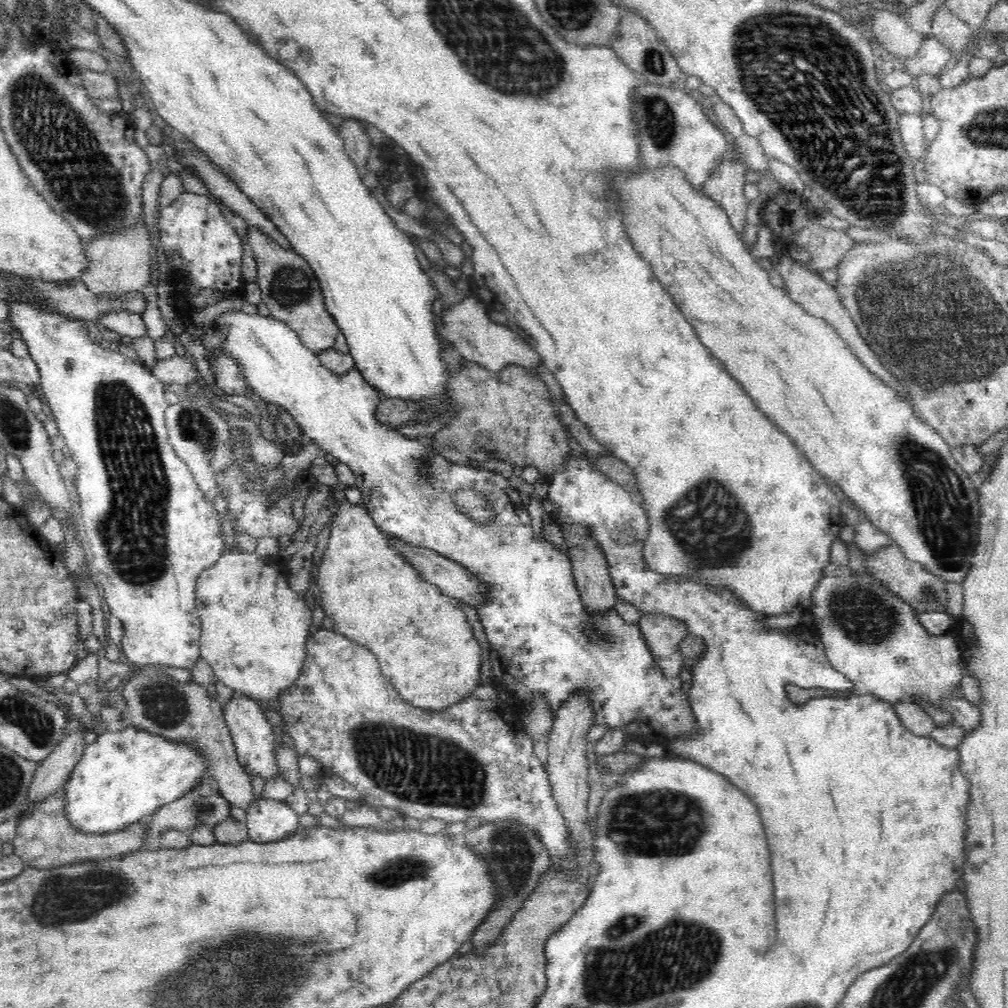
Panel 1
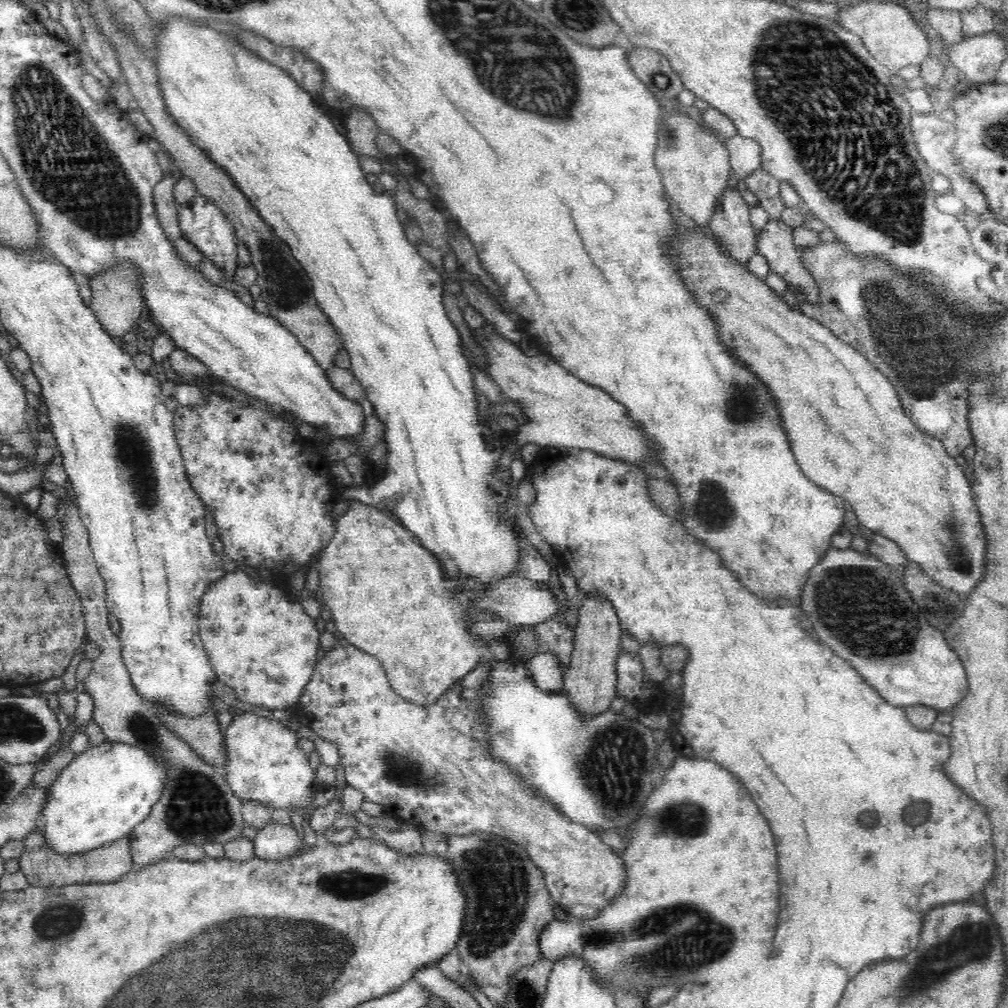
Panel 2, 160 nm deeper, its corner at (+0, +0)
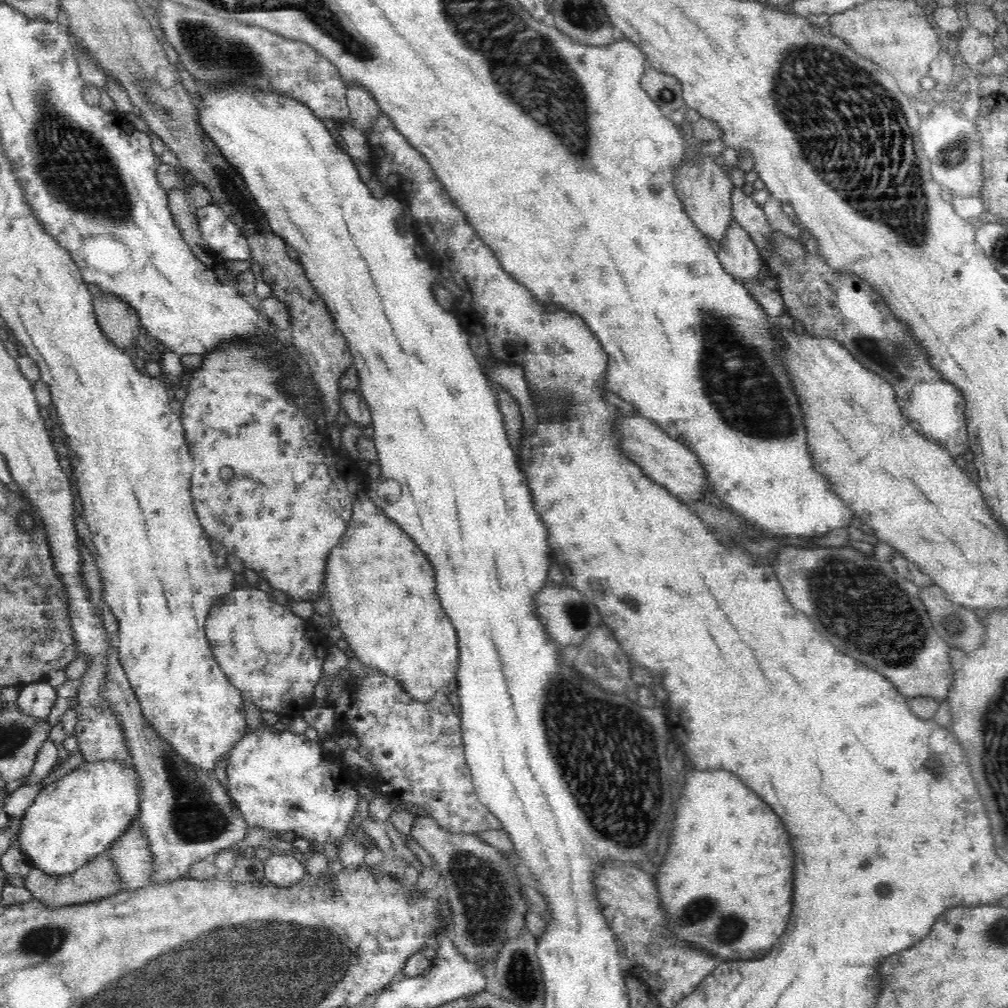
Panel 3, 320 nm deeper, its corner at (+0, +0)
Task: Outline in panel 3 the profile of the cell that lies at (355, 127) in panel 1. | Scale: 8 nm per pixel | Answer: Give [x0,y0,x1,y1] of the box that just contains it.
[347,83,381,131]

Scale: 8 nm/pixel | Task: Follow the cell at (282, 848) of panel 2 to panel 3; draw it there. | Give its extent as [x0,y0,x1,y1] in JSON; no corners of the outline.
[265,854,308,889]

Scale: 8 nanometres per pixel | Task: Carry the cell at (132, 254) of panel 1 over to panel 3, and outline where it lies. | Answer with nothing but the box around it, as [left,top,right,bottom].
[92,293,141,350]

